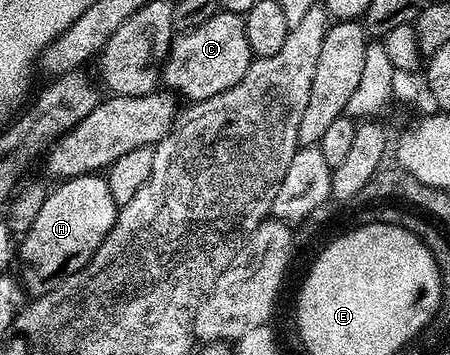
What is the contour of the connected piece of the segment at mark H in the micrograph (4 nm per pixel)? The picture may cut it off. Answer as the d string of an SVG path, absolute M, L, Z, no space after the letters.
M102 175L74 176L72 180L62 181L54 186L56 188L52 192L48 191L44 195L41 210L37 210L31 225L27 227L26 232L22 233L21 243L17 248L17 268L19 264L17 276L32 297L45 295L65 278L84 268L109 234L109 230L113 230L117 215L117 206L113 202L113 196L109 194L109 186Z

